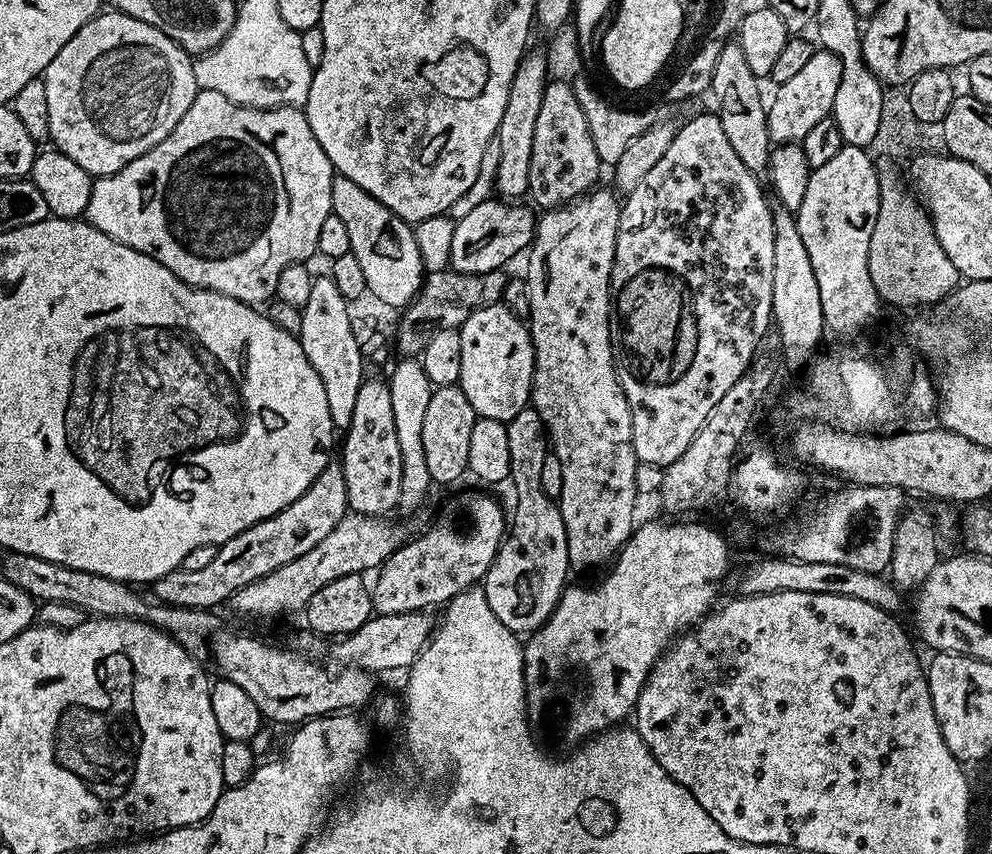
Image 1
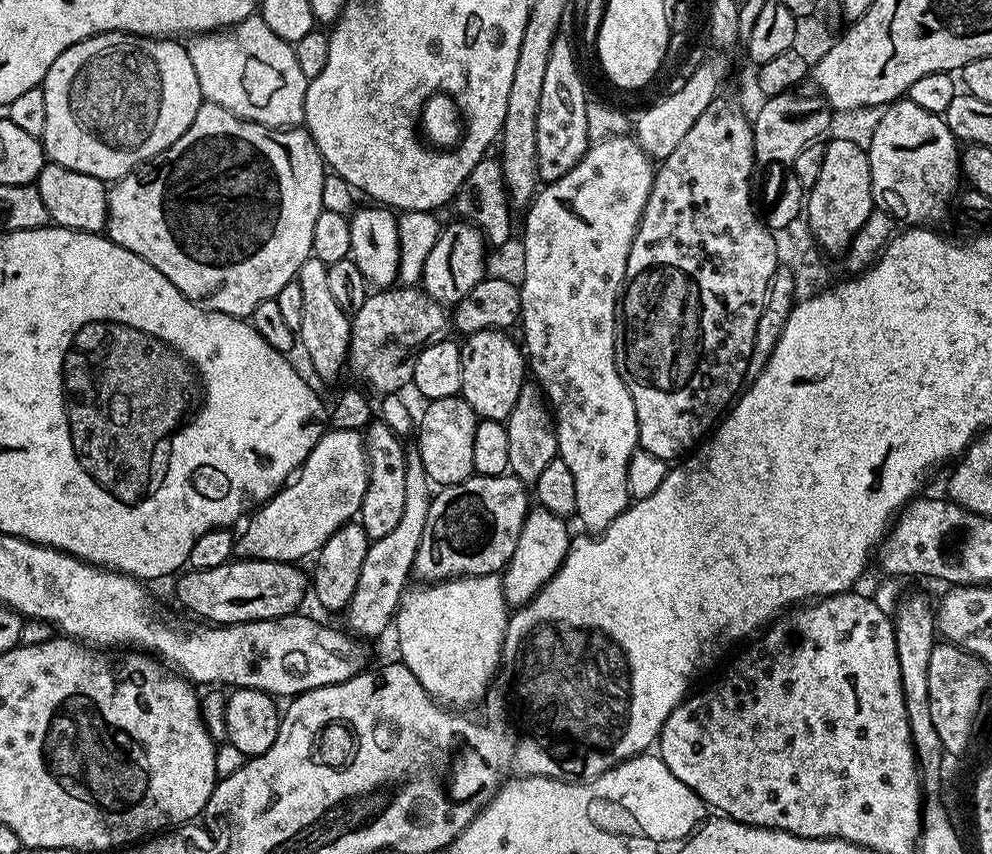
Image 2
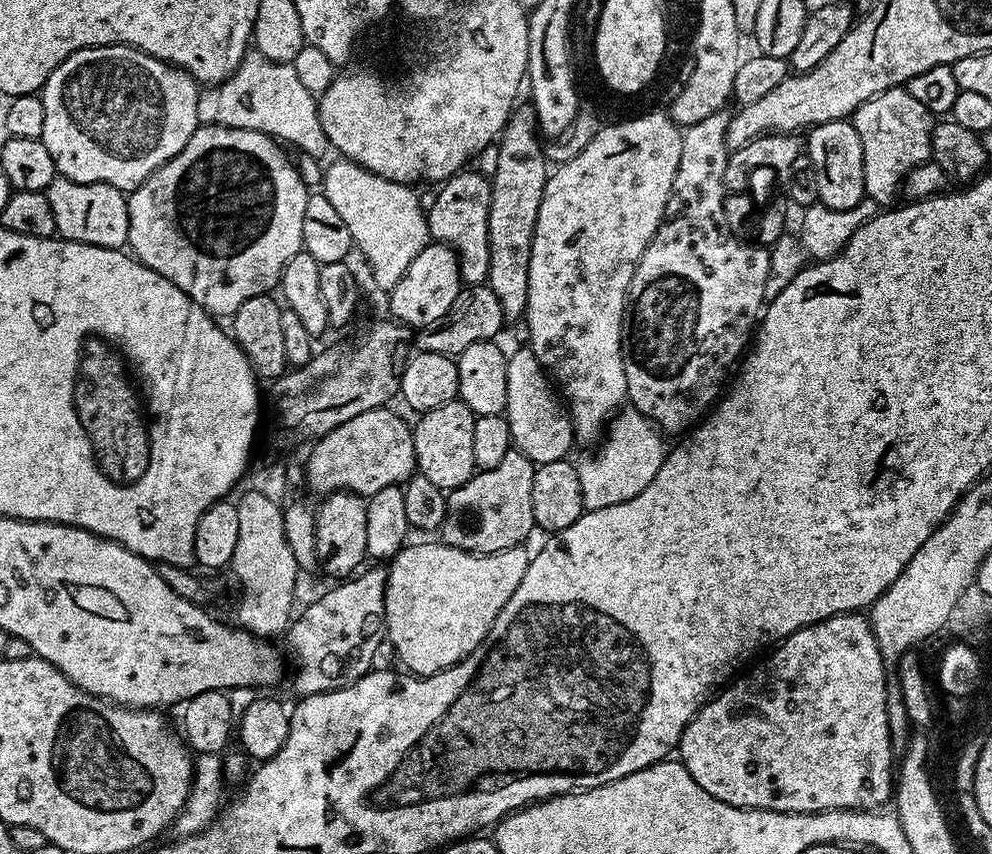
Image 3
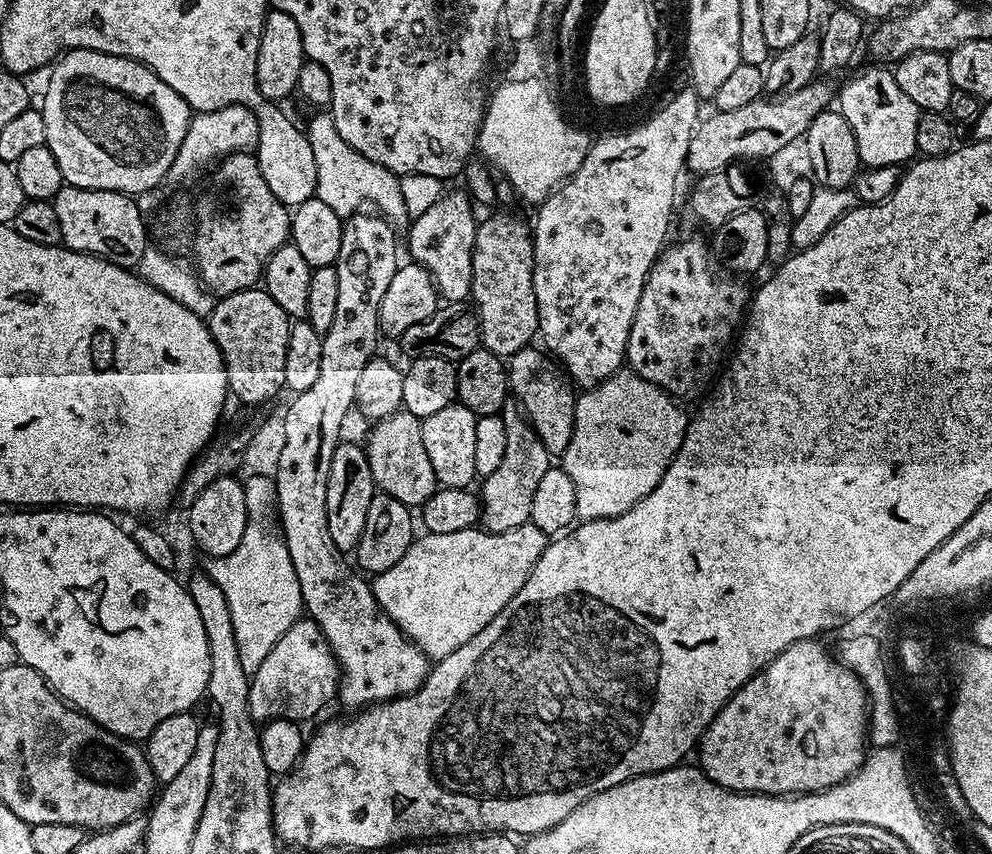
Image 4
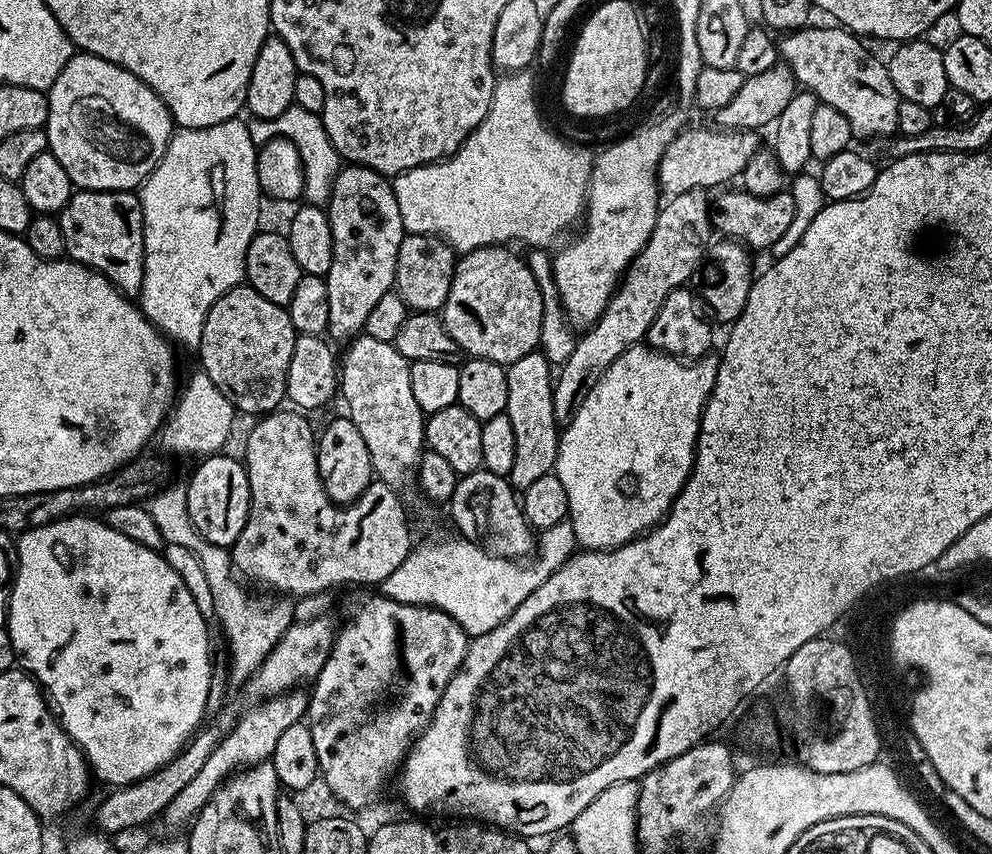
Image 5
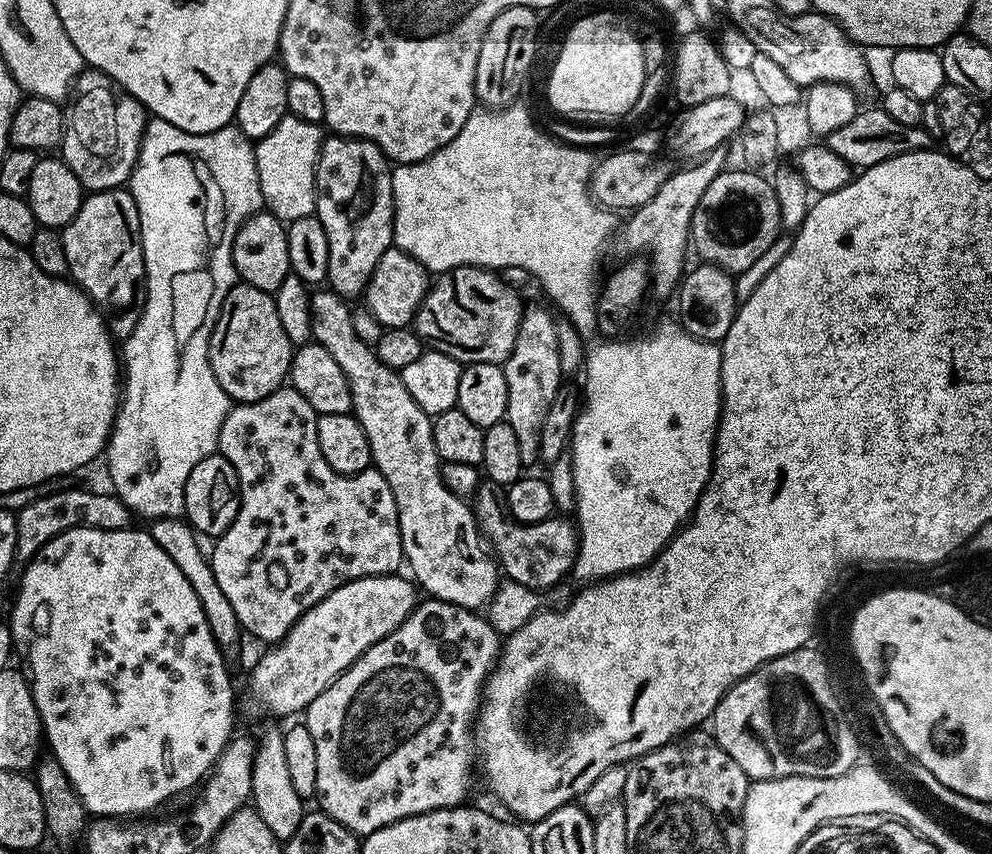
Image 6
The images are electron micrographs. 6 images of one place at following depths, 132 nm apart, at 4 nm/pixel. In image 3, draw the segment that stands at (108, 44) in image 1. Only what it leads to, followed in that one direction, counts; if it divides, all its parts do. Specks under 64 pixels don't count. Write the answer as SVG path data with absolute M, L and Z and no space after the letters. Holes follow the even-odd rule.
M125 44L83 48L74 54L70 54L70 58L66 58L60 63L44 83L42 99L46 110L46 126L42 126L40 139L44 141L46 150L50 150L59 175L70 178L74 182L109 184L127 194L133 192L142 182L146 182L146 178L150 178L150 174L154 174L154 170L158 170L170 158L174 158L174 154L178 154L182 150L182 146L186 146L186 142L194 134L194 130L198 126L199 97L200 92L198 91L197 81L193 80L184 69L177 68L175 64L168 64L165 60L159 60Z

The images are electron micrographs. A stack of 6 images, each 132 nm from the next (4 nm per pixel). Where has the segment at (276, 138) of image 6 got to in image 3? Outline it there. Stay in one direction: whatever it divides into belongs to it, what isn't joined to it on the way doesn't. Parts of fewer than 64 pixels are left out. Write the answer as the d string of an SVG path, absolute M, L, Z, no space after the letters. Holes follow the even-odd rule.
M336 158L322 172L322 194L334 206L334 210L346 222L353 245L368 259L372 267L372 280L384 291L391 293L394 286L406 274L406 269L418 254L430 243L428 214L425 205L420 205L420 196L411 184L390 182L352 160Z

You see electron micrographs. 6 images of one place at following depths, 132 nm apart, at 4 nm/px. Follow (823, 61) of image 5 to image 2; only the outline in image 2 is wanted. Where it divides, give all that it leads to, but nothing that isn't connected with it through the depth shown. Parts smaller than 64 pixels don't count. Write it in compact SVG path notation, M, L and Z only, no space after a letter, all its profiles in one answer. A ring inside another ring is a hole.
M906 98L887 105L880 114L880 121L877 122L868 144L866 143L870 162L873 205L879 206L887 212L893 221L905 220L903 223L908 226L931 225L936 222L932 220L942 219L944 211L950 208L954 200L954 193L958 188L956 179L959 181L962 176L960 171L961 149L958 147L957 138L948 129L943 115L930 110L922 110L922 106L914 106L914 102L910 102Z

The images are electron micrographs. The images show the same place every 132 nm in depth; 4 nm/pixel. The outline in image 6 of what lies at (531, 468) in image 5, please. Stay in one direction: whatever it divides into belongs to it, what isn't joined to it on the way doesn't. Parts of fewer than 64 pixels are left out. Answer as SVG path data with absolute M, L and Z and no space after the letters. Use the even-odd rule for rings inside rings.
M531 303L525 307L522 322L518 326L518 338L514 338L512 357L502 365L508 391L506 422L518 437L522 462L526 466L532 466L532 463L536 464L540 459L539 438L542 436L542 426L556 392L562 387L558 362L558 320L553 309L548 308Z

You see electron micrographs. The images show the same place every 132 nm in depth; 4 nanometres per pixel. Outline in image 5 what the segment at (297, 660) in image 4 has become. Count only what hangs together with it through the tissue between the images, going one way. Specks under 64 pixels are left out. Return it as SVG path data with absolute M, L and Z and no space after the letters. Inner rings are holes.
M293 690L283 692L281 696L271 696L268 700L261 700L253 703L253 708L242 711L236 717L236 724L230 730L223 742L212 751L210 758L206 758L206 763L202 765L202 770L198 770L198 775L189 782L178 798L170 802L162 813L162 820L165 820L172 828L187 829L192 821L206 806L208 799L218 790L218 786L228 779L233 770L241 766L251 766L271 761L274 754L274 746L278 746L278 738L289 726L301 723L308 714L309 693L304 690Z

